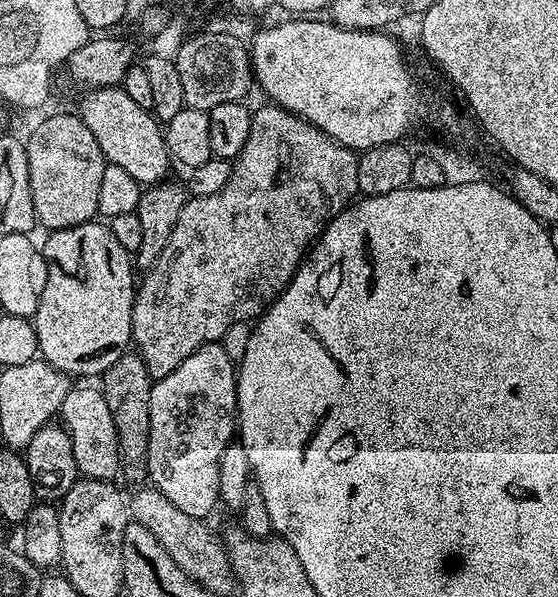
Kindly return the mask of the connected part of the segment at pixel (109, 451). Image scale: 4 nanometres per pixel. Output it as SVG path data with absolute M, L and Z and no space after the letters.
M71 388L62 404L60 421L72 439L72 451L76 455L79 474L83 478L91 477L97 481L113 482L119 476L116 423L112 423L112 411L108 411L108 403L104 403L101 388Z

